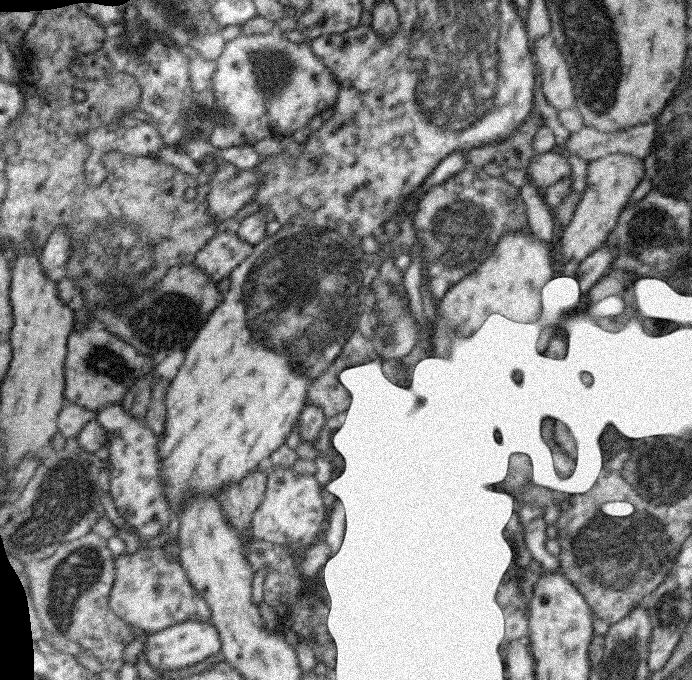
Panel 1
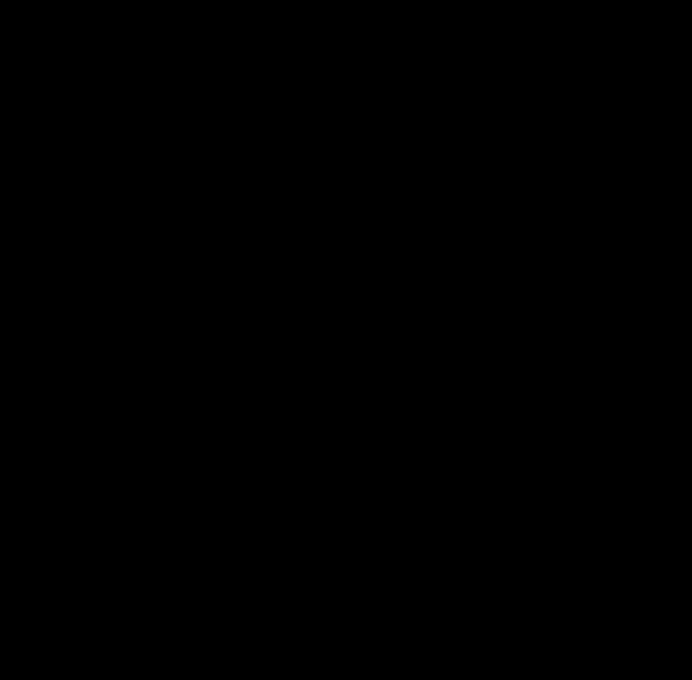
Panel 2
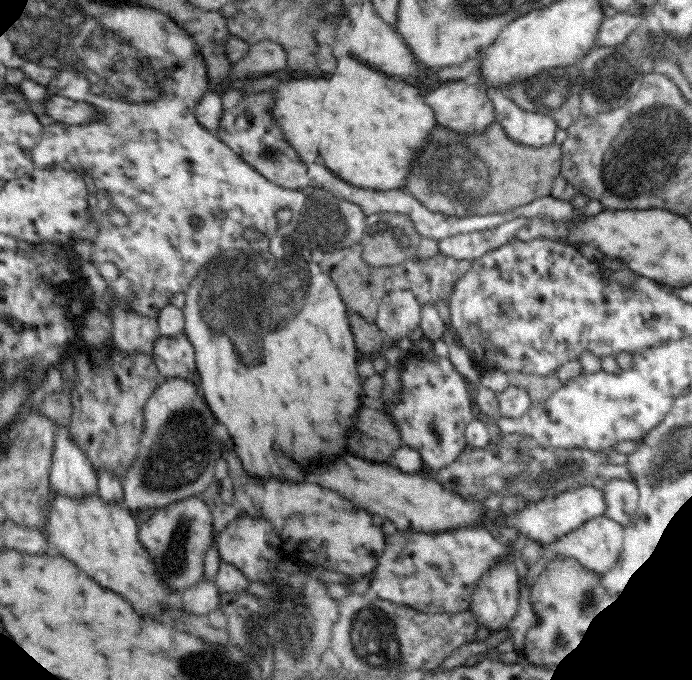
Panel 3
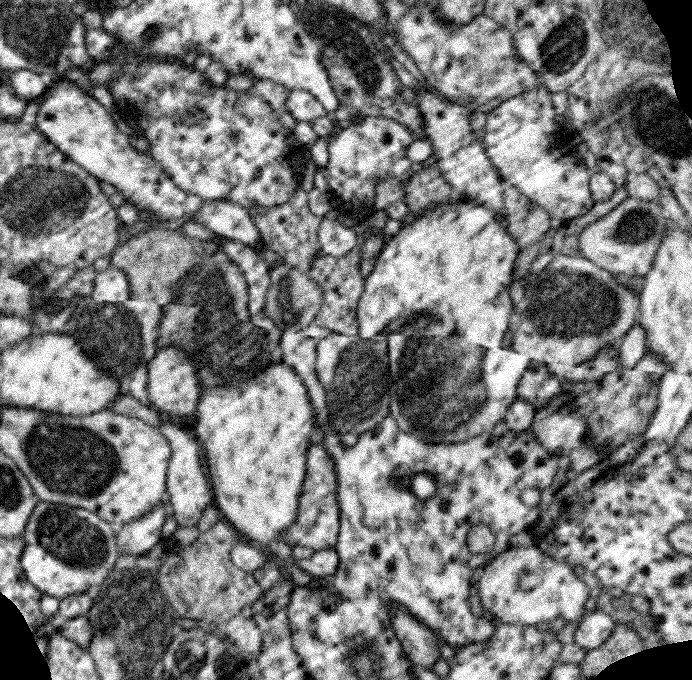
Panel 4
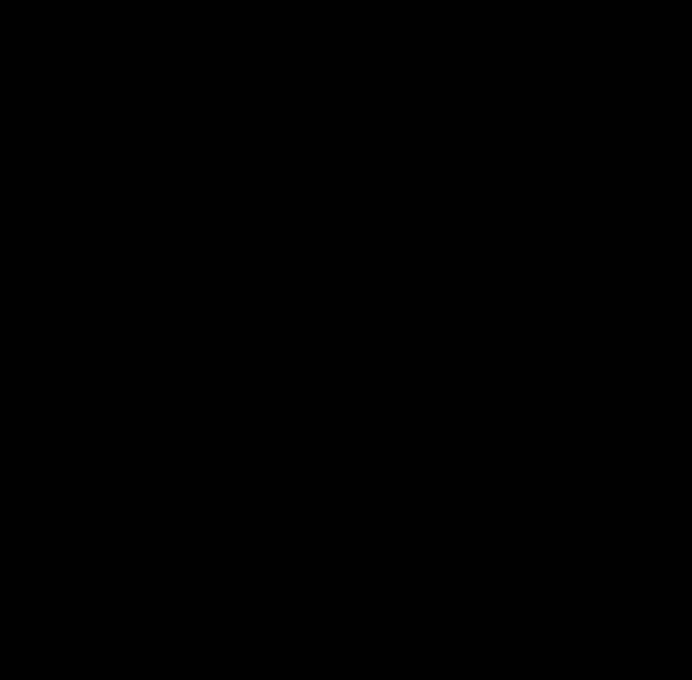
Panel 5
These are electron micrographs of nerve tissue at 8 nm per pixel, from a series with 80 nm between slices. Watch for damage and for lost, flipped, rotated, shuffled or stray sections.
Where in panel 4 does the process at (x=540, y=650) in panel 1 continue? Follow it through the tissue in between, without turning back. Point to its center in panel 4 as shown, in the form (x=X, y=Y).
(x=81, y=129)

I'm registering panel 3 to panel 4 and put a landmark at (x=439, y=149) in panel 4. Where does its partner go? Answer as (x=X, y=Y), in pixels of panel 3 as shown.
(x=392, y=474)

